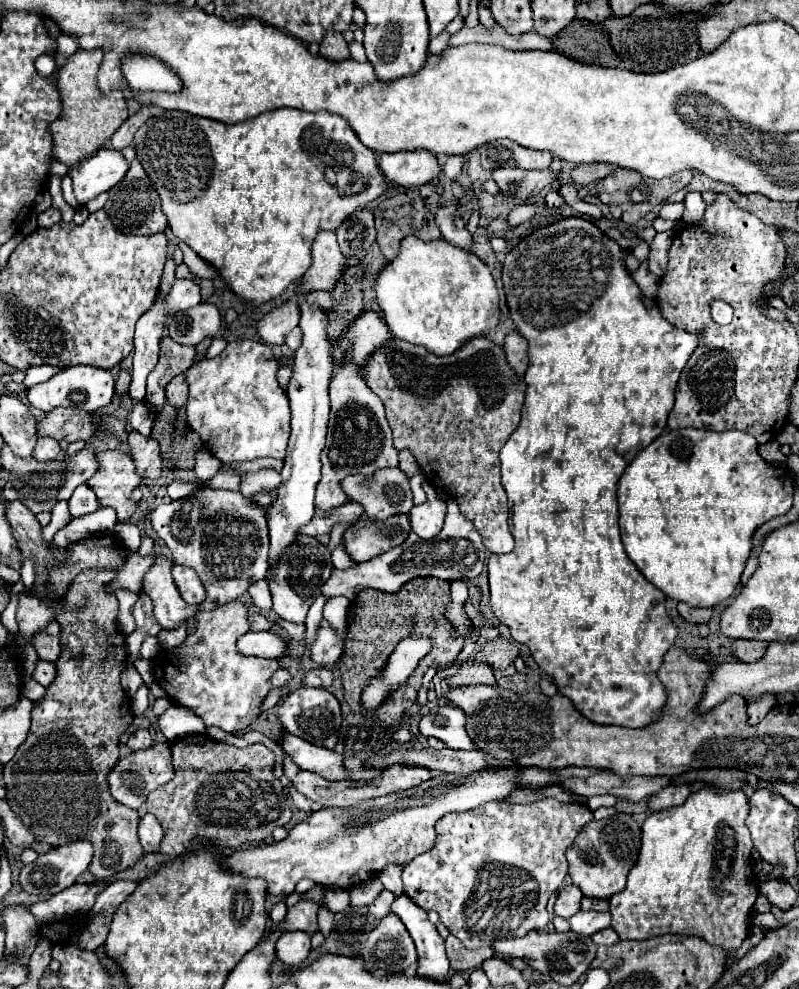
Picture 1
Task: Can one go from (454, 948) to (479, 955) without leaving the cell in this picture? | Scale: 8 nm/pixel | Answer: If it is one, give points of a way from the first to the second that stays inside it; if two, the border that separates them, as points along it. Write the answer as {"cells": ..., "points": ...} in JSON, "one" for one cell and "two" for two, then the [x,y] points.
{"cells":"one","points":[[467,954]]}

